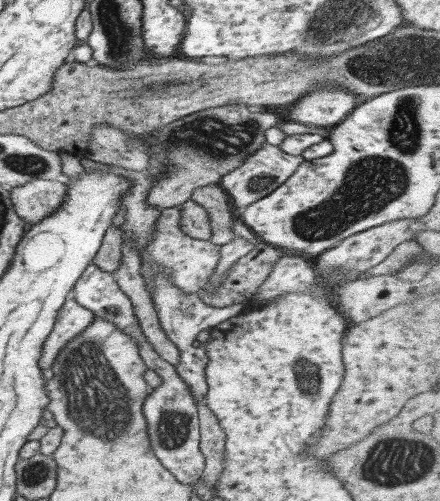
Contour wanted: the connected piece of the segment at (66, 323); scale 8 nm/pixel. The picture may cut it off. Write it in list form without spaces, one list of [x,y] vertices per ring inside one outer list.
[[[70,295],[54,322],[52,332],[48,334],[42,356],[38,360],[40,369],[52,368],[56,356],[60,355],[66,344],[74,341],[94,320],[94,314],[78,305],[74,295]]]

